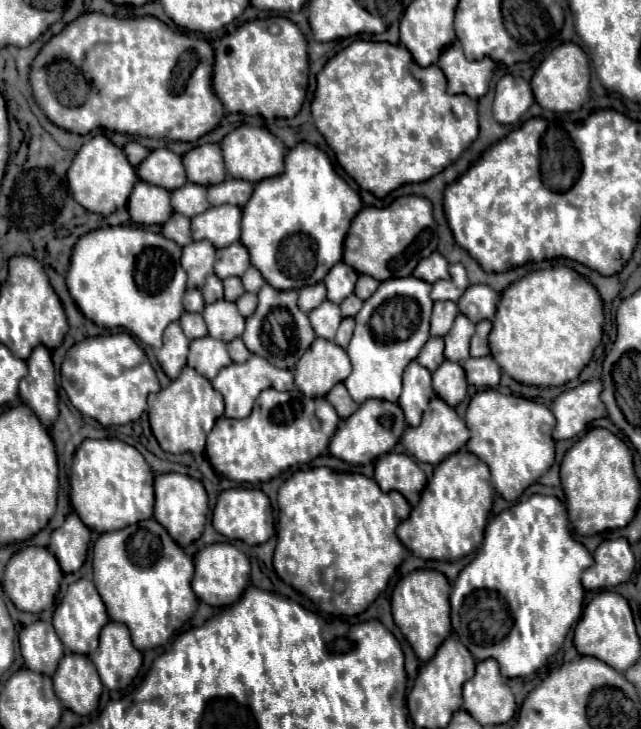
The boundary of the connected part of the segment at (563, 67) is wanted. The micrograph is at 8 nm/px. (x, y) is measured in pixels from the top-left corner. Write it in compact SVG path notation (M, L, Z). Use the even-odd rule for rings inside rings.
M562 43L552 53L544 57L544 65L540 63L534 71L530 85L534 99L540 107L556 113L578 111L588 99L588 83L590 83L590 65L586 53L576 43Z

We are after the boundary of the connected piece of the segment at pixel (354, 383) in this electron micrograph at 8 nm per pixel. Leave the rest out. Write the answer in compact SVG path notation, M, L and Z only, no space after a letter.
M398 277L392 281L382 281L376 289L374 297L364 301L364 307L356 315L356 329L354 337L348 345L348 357L352 361L352 373L344 381L348 393L356 403L364 403L368 399L384 399L390 403L396 403L402 393L402 371L404 367L418 357L420 349L430 339L430 313L434 301L430 299L430 283L420 281L416 277Z

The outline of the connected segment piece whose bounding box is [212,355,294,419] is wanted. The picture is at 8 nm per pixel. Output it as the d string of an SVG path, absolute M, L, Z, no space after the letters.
M252 355L246 363L230 363L228 367L224 367L214 379L212 379L212 387L216 391L222 393L224 403L226 403L226 417L232 419L240 419L240 417L248 417L248 413L254 407L256 397L260 395L260 391L274 387L278 391L288 391L294 387L294 375L290 369L280 369L274 367L272 363L268 363L264 357L260 355Z

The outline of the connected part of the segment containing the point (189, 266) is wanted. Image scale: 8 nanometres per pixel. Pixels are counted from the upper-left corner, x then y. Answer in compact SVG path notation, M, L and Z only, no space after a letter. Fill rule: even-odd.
M192 241L182 247L182 267L188 273L188 287L202 289L204 279L212 273L216 247L210 241Z

